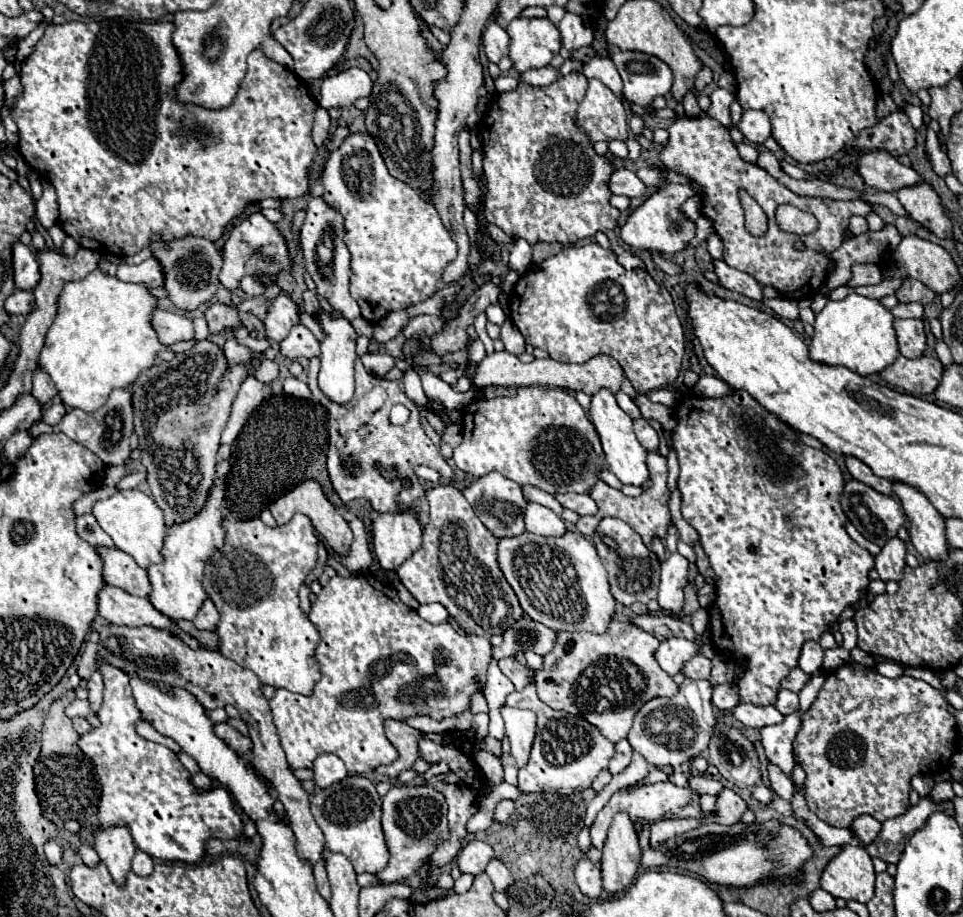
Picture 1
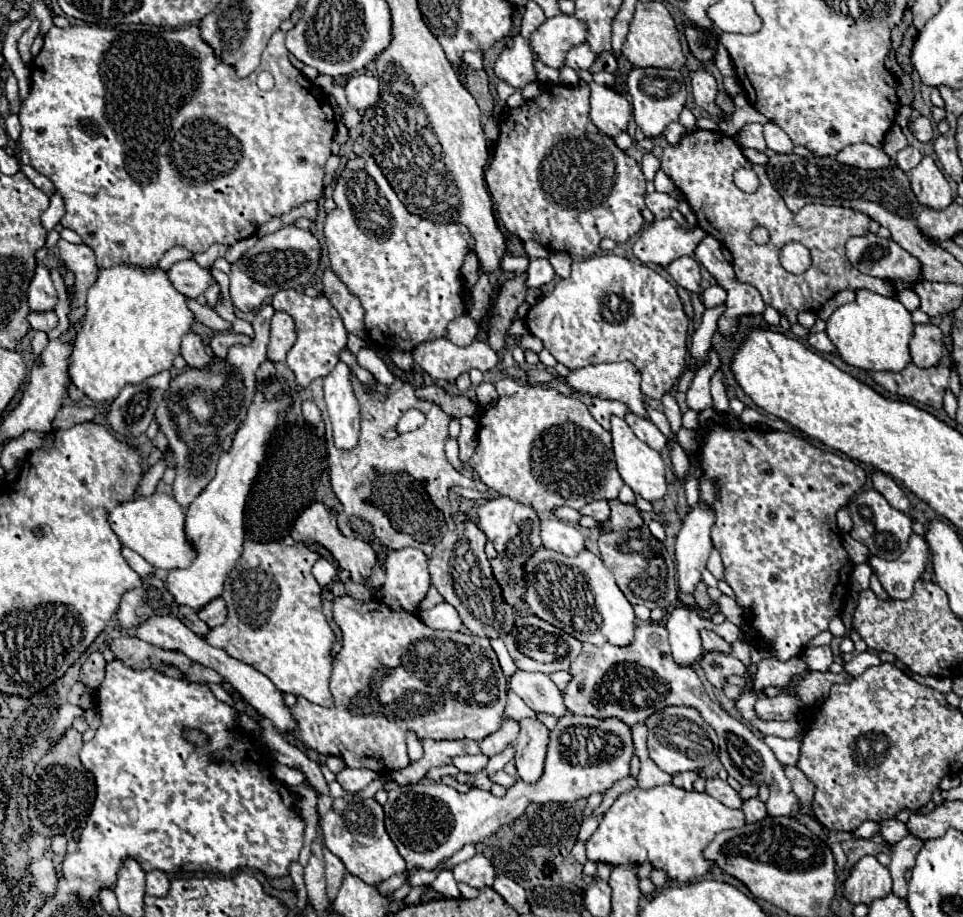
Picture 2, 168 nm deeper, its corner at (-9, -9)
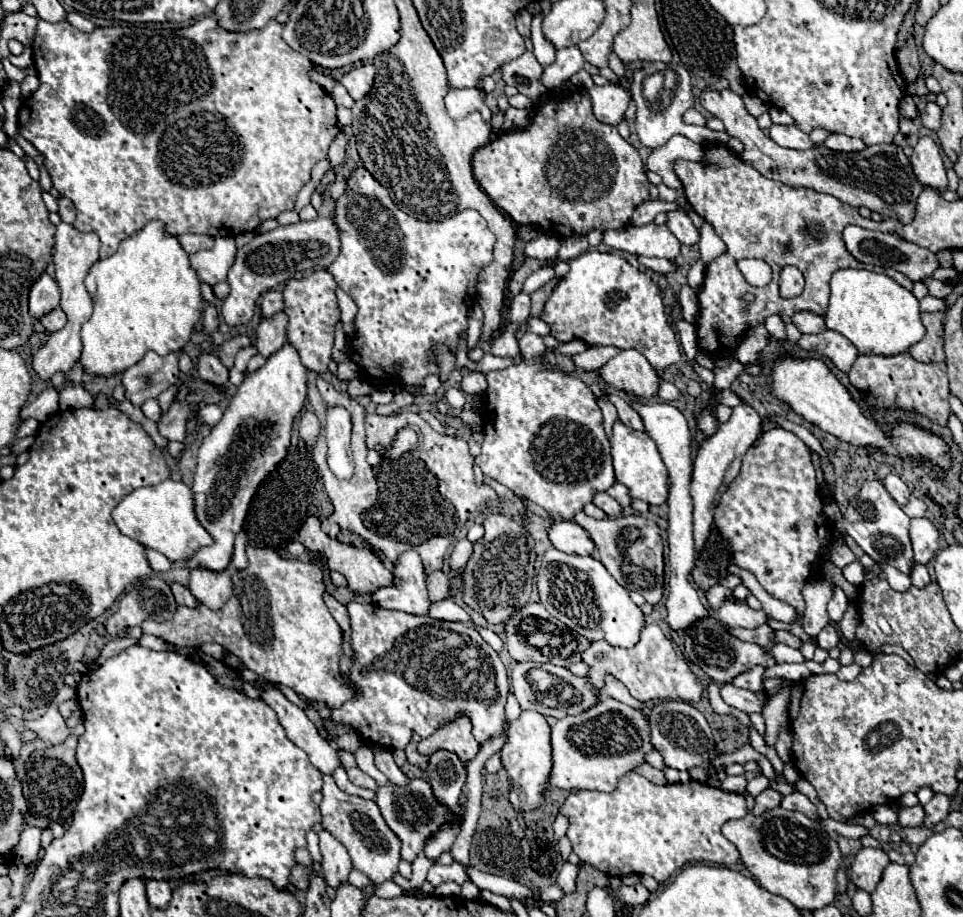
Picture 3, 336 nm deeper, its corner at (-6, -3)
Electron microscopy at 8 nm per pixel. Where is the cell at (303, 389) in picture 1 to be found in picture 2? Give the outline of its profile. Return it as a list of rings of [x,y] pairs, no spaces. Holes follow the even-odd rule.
[[[314,400],[302,402],[302,414],[304,414],[304,420],[310,424],[316,424],[320,420],[320,408],[314,404]]]

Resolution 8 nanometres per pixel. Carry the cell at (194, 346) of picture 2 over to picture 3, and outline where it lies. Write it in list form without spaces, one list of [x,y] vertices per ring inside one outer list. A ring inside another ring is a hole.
[[[203,352],[199,362],[197,362],[197,372],[201,376],[201,380],[219,386],[219,388],[227,388],[229,386],[229,370],[221,364],[221,360],[213,354],[213,352]]]

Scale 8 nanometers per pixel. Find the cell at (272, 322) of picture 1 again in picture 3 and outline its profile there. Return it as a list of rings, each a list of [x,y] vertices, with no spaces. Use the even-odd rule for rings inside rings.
[[[277,312],[271,318],[263,318],[259,322],[259,326],[257,326],[257,350],[261,356],[269,358],[287,342],[285,328],[287,328],[285,312]]]

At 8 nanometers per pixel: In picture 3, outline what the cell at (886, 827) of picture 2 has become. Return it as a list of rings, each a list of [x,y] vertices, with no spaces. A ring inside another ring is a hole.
[[[921,804],[913,808],[899,808],[899,824],[901,826],[921,826],[925,822],[925,810]]]

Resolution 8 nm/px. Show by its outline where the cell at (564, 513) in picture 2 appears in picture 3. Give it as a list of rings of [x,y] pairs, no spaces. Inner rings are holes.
[[[579,512],[573,520],[589,532],[597,546],[599,560],[625,590],[639,592],[653,606],[663,598],[663,540],[659,536],[659,526],[653,520],[633,514],[595,520],[585,512]]]

